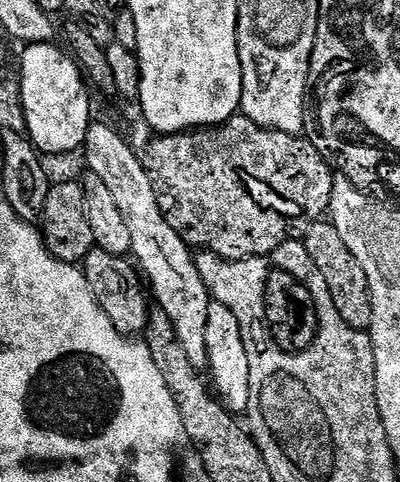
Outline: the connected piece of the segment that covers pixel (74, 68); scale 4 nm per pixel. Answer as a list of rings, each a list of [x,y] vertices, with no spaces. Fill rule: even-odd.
[[[56,42],[30,44],[20,56],[20,104],[24,107],[26,135],[41,154],[60,156],[63,152],[79,153],[94,123],[92,104],[88,101],[89,85],[79,64]]]

